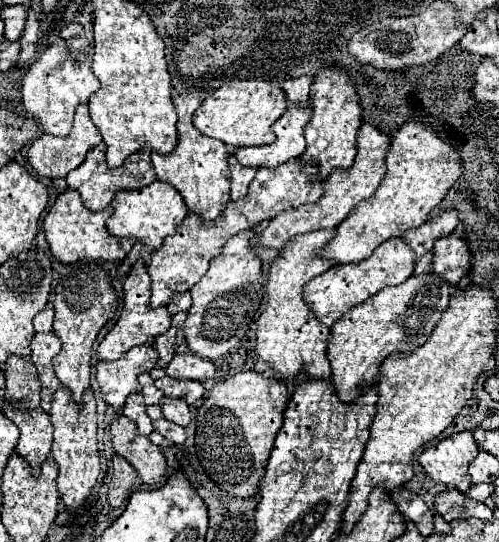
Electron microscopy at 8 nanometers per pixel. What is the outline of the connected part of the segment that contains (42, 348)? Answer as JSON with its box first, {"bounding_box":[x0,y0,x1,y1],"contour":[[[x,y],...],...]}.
{"bounding_box":[31,333,61,413],"contour":[[[37,333],[31,341],[31,361],[37,367],[41,379],[41,407],[49,413],[55,391],[61,387],[53,371],[53,357],[61,351],[61,341],[55,333]]]}

